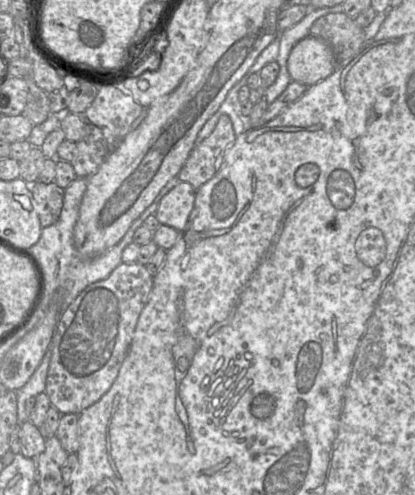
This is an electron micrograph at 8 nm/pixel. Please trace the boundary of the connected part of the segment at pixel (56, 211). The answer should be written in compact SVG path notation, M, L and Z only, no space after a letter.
M26 182L38 204L38 216L42 228L54 224L61 213L64 201L64 189L55 182Z

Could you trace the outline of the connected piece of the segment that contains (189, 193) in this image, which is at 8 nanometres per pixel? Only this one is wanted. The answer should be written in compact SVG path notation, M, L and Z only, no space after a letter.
M180 182L160 201L154 214L158 221L182 233L194 209L196 191L188 182Z

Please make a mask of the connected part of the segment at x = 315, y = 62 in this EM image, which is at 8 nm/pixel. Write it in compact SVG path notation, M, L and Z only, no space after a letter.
M308 35L292 48L287 68L293 81L310 87L334 73L338 64L326 41Z

